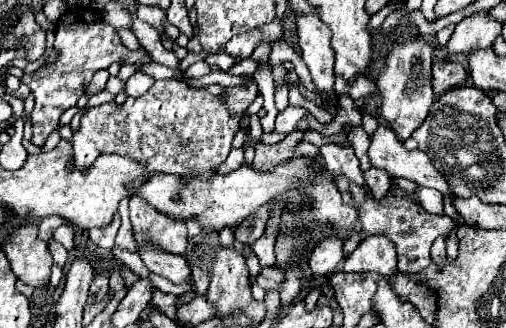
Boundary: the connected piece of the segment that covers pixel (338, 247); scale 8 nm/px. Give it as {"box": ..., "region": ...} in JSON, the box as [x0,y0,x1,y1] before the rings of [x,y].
{"box":[310,236,344,274],"region":[[[330,236],[320,242],[320,246],[310,254],[310,270],[314,274],[330,274],[344,260],[344,240]]]}

